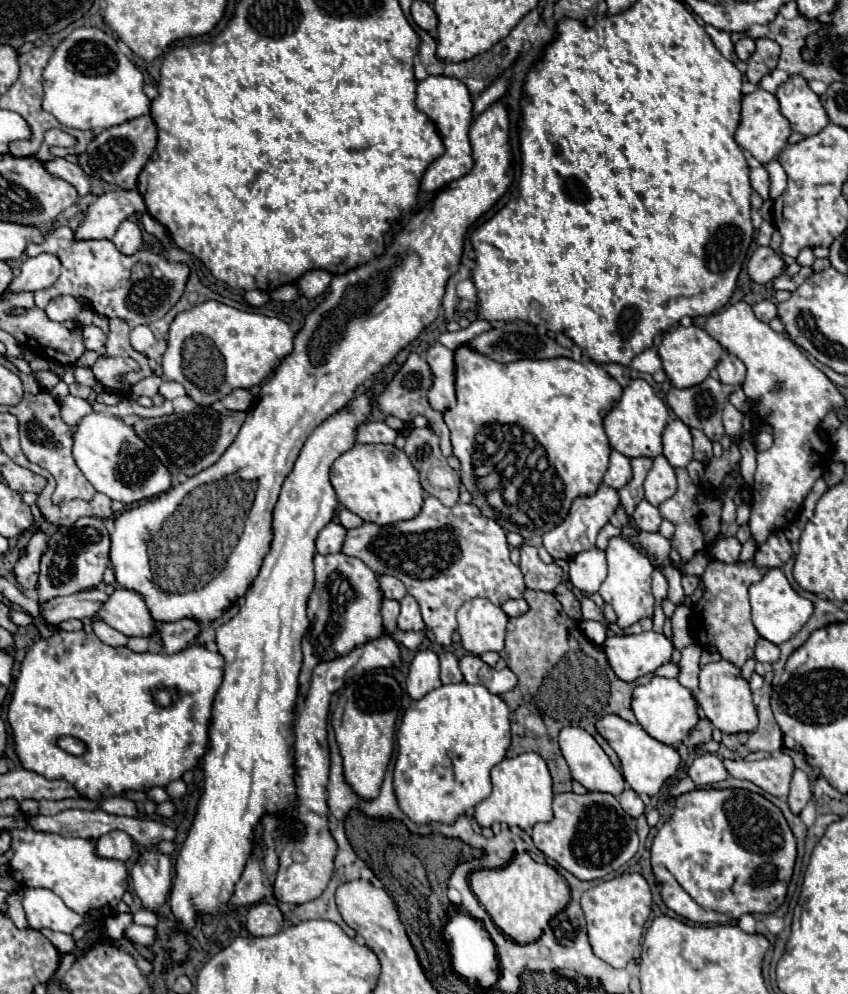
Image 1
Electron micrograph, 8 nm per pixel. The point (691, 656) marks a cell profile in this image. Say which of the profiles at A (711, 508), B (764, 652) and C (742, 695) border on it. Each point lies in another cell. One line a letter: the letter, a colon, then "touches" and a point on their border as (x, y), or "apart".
A: apart
B: apart
C: touches (699, 679)

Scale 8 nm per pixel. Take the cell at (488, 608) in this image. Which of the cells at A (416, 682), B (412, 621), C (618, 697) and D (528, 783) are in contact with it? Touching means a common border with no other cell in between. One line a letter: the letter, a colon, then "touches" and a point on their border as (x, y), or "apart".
A: apart
B: apart
C: touches (505, 635)
D: apart

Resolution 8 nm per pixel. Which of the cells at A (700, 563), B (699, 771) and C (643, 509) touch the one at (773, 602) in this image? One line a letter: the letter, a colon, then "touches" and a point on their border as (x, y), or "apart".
A: apart
B: apart
C: apart

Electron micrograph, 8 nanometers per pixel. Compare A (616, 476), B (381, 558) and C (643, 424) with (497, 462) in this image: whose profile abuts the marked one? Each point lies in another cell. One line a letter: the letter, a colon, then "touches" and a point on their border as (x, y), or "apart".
A: touches (607, 466)
B: touches (488, 516)
C: touches (605, 417)

